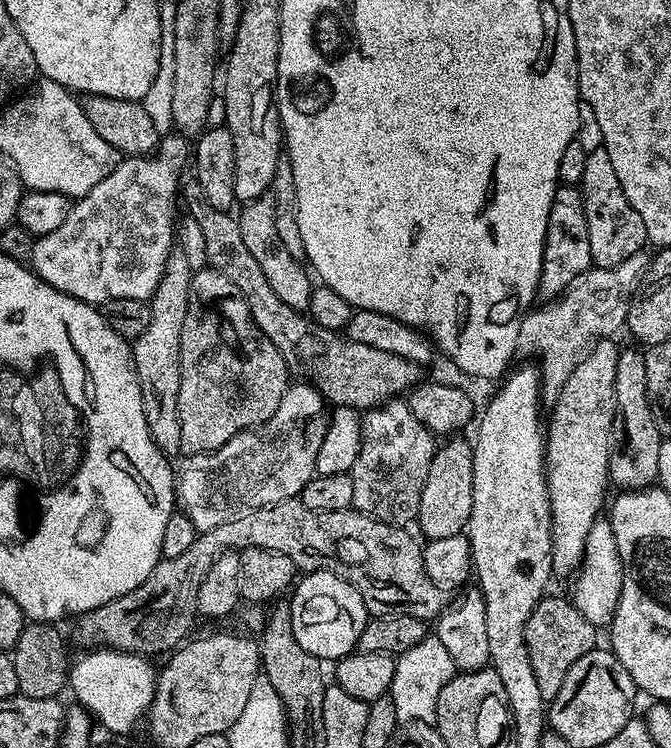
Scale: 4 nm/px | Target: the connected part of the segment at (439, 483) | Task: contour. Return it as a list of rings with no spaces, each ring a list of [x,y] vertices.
[[[448,438],[437,447],[436,457],[432,460],[426,474],[426,486],[422,486],[422,502],[418,502],[415,523],[420,524],[419,535],[425,541],[450,538],[467,529],[470,506],[474,502],[474,462],[471,443],[460,438]]]

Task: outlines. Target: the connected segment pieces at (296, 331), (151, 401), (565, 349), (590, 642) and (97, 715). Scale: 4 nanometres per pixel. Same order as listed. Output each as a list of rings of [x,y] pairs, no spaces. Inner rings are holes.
[[[195,178],[186,180],[182,184],[182,204],[188,207],[187,215],[198,222],[206,237],[209,265],[226,274],[226,278],[238,286],[242,298],[246,298],[246,306],[250,306],[250,314],[258,330],[262,330],[262,334],[274,342],[278,354],[282,354],[288,364],[289,373],[301,372],[304,375],[301,377],[311,382],[329,405],[357,410],[378,408],[421,383],[421,365],[398,358],[398,354],[386,354],[386,350],[374,350],[374,346],[362,346],[362,342],[347,339],[340,332],[331,332],[313,324],[301,309],[286,306],[286,302],[274,294],[270,282],[266,282],[266,274],[262,274],[250,250],[246,250],[239,219],[231,211],[223,212],[210,206],[210,202],[206,202],[206,194],[202,194],[202,186]]]
[[[173,250],[168,256],[166,270],[154,290],[152,299],[148,301],[150,323],[145,332],[136,340],[131,341],[132,357],[138,374],[138,386],[142,390],[142,410],[146,414],[146,426],[150,430],[150,438],[154,446],[169,458],[181,455],[182,434],[178,422],[178,390],[180,389],[180,351],[182,350],[182,322],[186,322],[186,306],[190,302],[190,282],[193,270],[186,263],[186,254]]]
[[[647,251],[635,252],[626,262],[613,268],[586,269],[566,291],[560,293],[555,300],[549,300],[533,307],[520,322],[518,348],[521,353],[529,352],[540,359],[538,371],[542,381],[542,392],[549,401],[555,402],[564,383],[570,378],[574,366],[586,351],[576,336],[585,336],[588,342],[601,338],[615,337],[619,328],[625,327],[628,319],[628,304],[632,301],[640,277],[643,276],[650,263]]]
[[[545,595],[539,600],[536,609],[526,622],[526,642],[530,654],[530,666],[534,669],[534,679],[538,682],[538,691],[545,702],[558,698],[558,690],[562,690],[562,682],[566,682],[566,674],[570,674],[570,666],[582,658],[582,654],[591,652],[597,647],[598,630],[578,609],[571,599],[560,596]]]
[[[97,648],[85,651],[84,656],[75,657],[68,674],[70,692],[76,695],[75,703],[88,711],[89,716],[97,725],[100,724],[108,732],[128,732],[136,723],[143,721],[148,714],[148,708],[152,705],[152,699],[156,693],[157,669],[152,669],[151,659],[136,656],[132,652],[120,652],[117,648]]]

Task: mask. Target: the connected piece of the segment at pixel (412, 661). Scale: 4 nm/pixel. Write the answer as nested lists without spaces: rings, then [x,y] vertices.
[[[428,634],[422,642],[418,642],[418,646],[410,646],[410,650],[395,657],[395,661],[390,695],[397,721],[435,725],[438,694],[442,694],[442,686],[446,686],[446,682],[450,682],[458,672],[449,651],[435,634]]]

